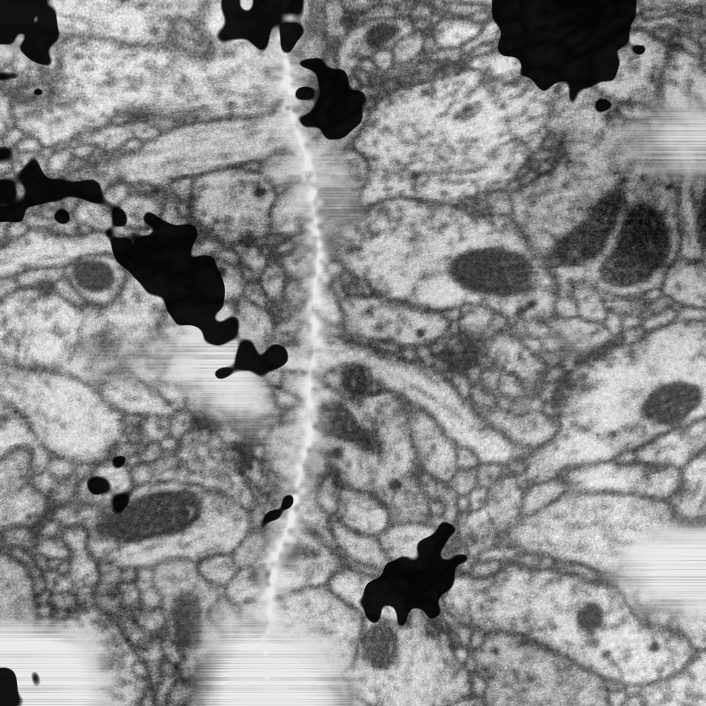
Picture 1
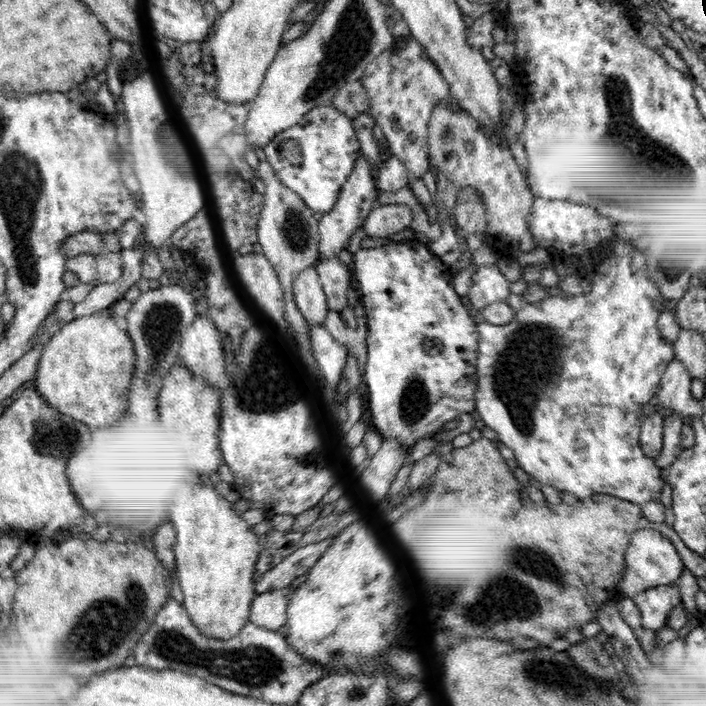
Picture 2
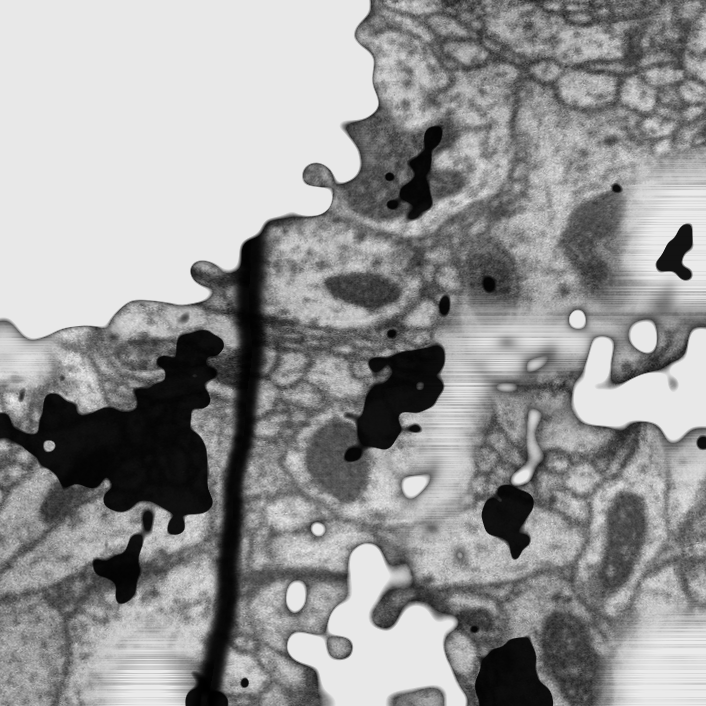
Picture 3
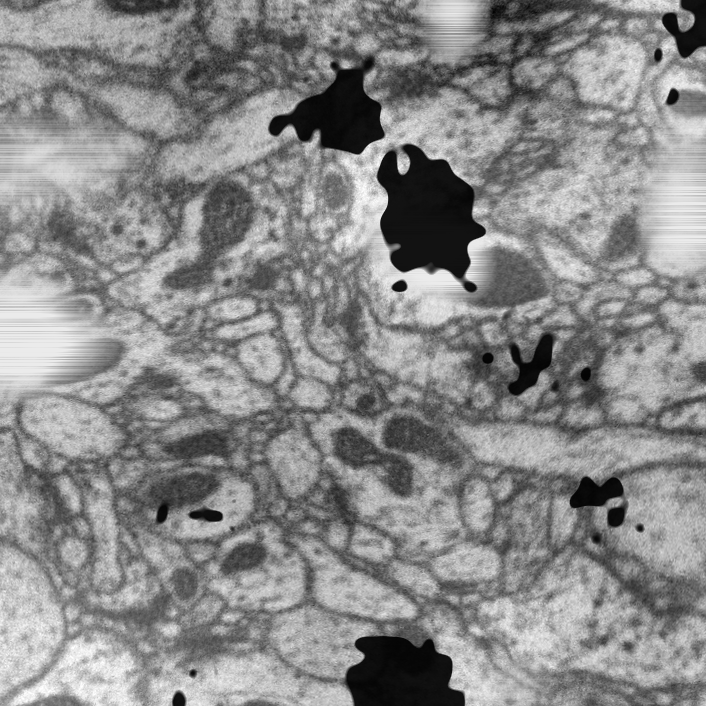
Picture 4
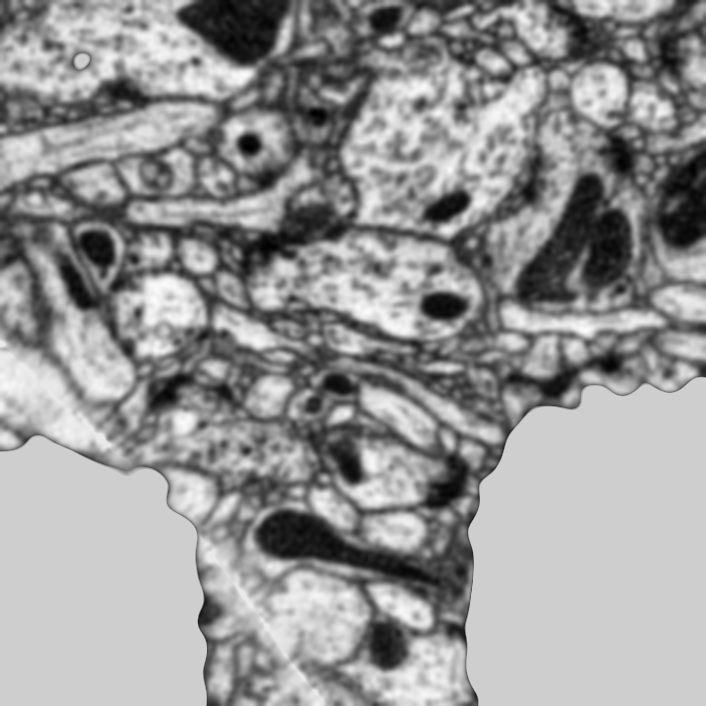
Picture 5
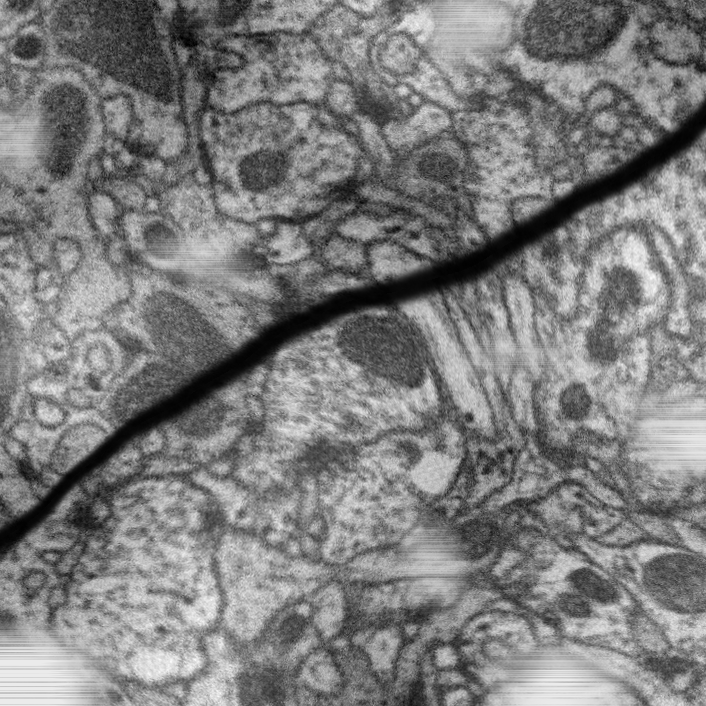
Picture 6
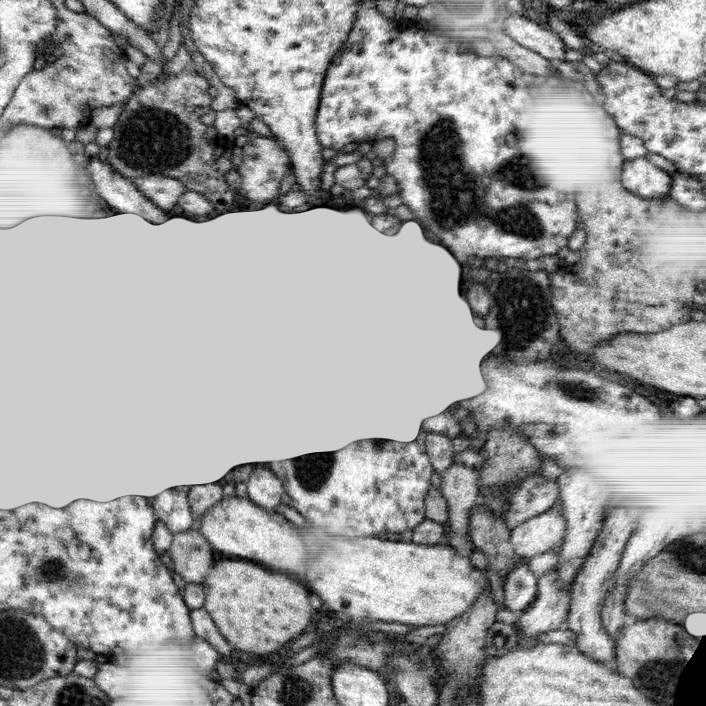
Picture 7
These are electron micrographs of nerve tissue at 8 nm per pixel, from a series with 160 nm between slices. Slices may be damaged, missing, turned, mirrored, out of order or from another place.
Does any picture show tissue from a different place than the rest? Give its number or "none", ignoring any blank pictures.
6

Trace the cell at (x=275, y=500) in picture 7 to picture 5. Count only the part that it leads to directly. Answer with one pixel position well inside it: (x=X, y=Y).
(x=327, y=503)

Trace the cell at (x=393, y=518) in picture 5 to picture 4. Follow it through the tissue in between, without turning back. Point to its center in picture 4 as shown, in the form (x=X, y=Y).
(x=468, y=563)

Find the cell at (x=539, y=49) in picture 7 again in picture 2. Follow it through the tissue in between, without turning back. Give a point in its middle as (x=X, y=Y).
(x=695, y=355)

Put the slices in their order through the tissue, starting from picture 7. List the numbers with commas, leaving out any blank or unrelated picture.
7, 3, 2, 5, 1, 4

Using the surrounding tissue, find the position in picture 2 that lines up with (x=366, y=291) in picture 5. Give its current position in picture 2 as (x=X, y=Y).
(x=412, y=358)

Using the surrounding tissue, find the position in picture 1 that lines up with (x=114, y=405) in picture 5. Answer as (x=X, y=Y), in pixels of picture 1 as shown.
(x=126, y=415)

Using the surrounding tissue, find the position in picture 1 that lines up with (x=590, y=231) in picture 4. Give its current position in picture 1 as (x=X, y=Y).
(x=603, y=239)

